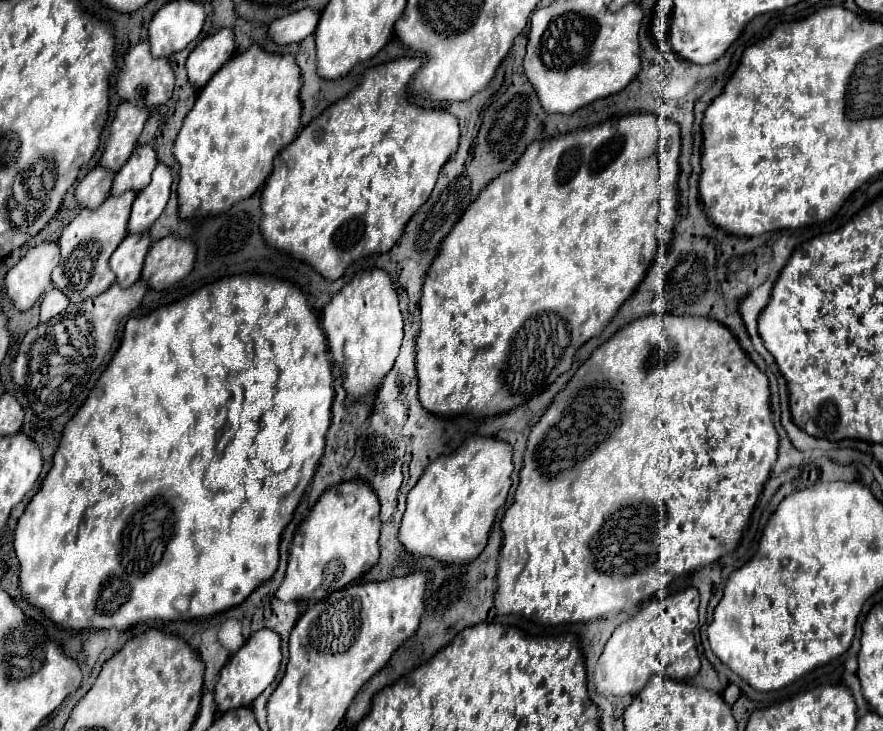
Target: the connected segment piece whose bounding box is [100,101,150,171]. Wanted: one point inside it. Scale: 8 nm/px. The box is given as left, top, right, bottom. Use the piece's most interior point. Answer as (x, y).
(128, 124)

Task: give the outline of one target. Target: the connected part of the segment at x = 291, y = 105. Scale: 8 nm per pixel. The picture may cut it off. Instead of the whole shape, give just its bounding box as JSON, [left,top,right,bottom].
[174,45,300,219]

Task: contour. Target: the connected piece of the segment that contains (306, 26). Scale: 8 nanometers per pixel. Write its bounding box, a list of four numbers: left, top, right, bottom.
[268,7,320,45]

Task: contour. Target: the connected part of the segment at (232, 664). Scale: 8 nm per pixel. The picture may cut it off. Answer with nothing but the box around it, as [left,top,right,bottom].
[216,629,282,713]

